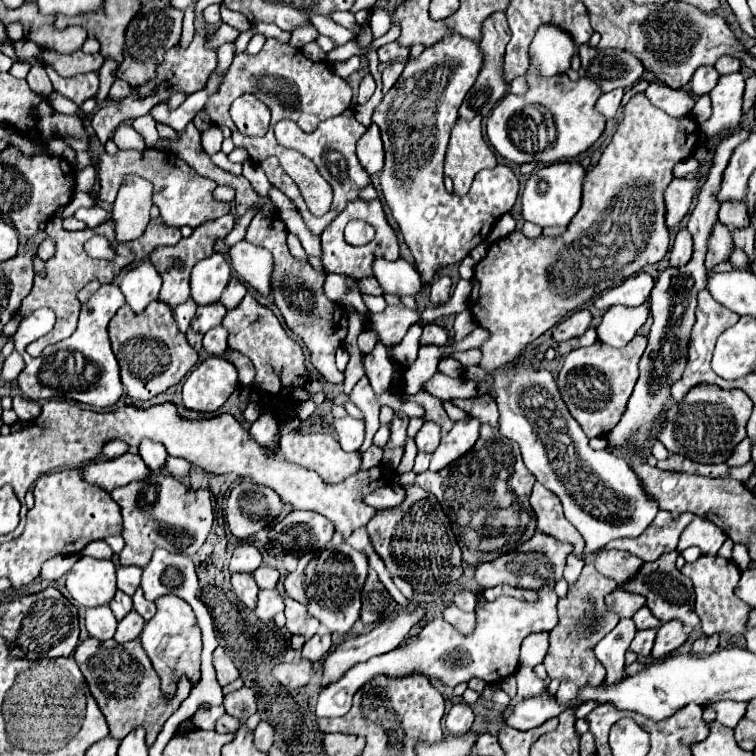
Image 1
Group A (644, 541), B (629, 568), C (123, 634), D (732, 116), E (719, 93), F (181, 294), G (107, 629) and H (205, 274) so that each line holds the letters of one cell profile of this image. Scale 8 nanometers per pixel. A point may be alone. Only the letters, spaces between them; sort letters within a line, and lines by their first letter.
A
B
C
D E
F
G
H

